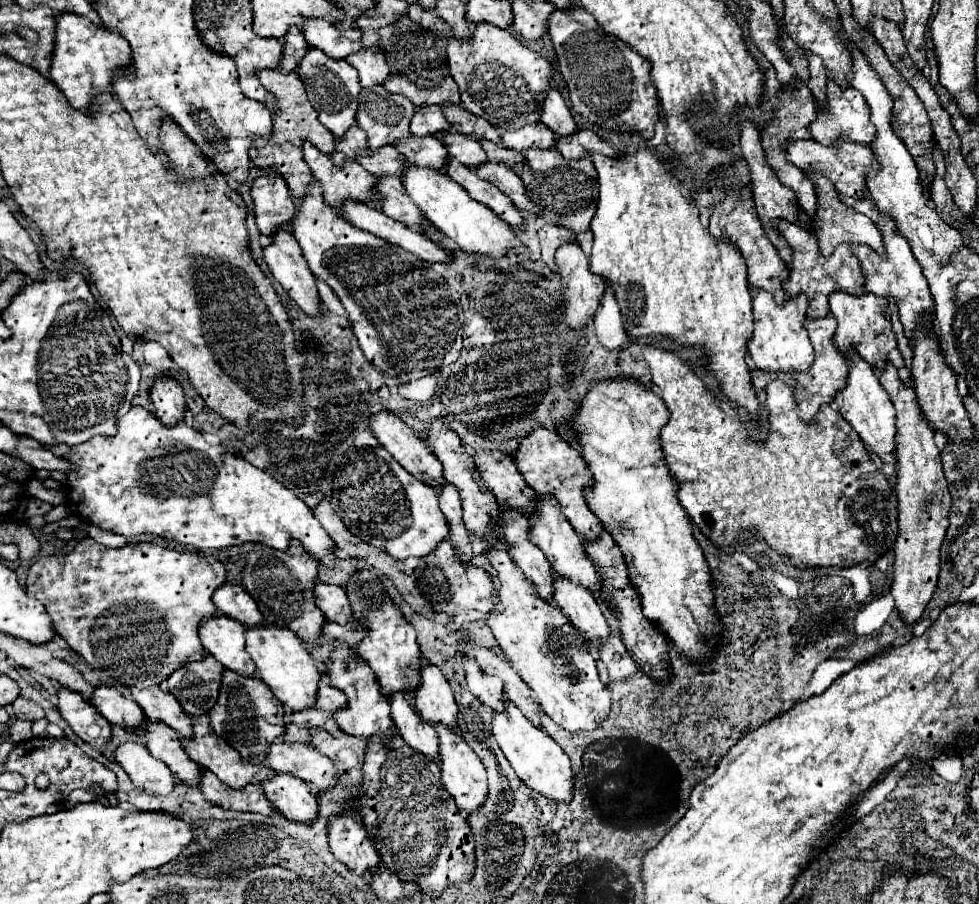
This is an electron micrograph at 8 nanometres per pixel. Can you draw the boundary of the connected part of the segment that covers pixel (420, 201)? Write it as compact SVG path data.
M407 165L403 169L401 179L403 187L407 189L407 195L425 213L431 225L435 225L441 233L451 237L463 251L483 255L505 255L509 249L515 249L519 255L523 255L523 259L529 259L529 251L521 247L519 239L513 235L509 225L501 221L489 207L471 199L469 193L459 183L455 183L447 173L419 165Z

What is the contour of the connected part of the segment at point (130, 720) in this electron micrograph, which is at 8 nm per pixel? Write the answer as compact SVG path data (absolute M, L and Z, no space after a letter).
M99 685L99 687L95 687L91 703L99 709L99 713L109 723L121 725L121 727L125 727L129 731L133 731L133 727L145 723L143 709L133 699L121 695L121 691L115 685Z

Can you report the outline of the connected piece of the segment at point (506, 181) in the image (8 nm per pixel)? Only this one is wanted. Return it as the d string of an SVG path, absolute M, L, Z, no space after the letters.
M485 161L483 165L475 167L475 173L485 179L485 181L491 181L495 187L499 187L501 193L505 193L517 209L525 209L525 211L531 211L531 213L539 213L539 207L533 205L529 201L529 197L525 195L525 187L523 187L523 181L503 163L495 163L495 161Z

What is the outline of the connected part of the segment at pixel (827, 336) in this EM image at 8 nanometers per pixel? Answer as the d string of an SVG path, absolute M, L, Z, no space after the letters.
M825 315L821 319L805 319L805 329L809 331L809 339L813 343L815 349L815 361L809 367L809 371L797 371L795 373L795 401L799 405L799 417L803 421L811 421L817 413L817 409L825 403L829 403L835 393L845 387L845 377L847 377L847 361L845 357L839 353L839 349L835 347L833 335L835 335L835 327L837 321L833 319L833 315Z

